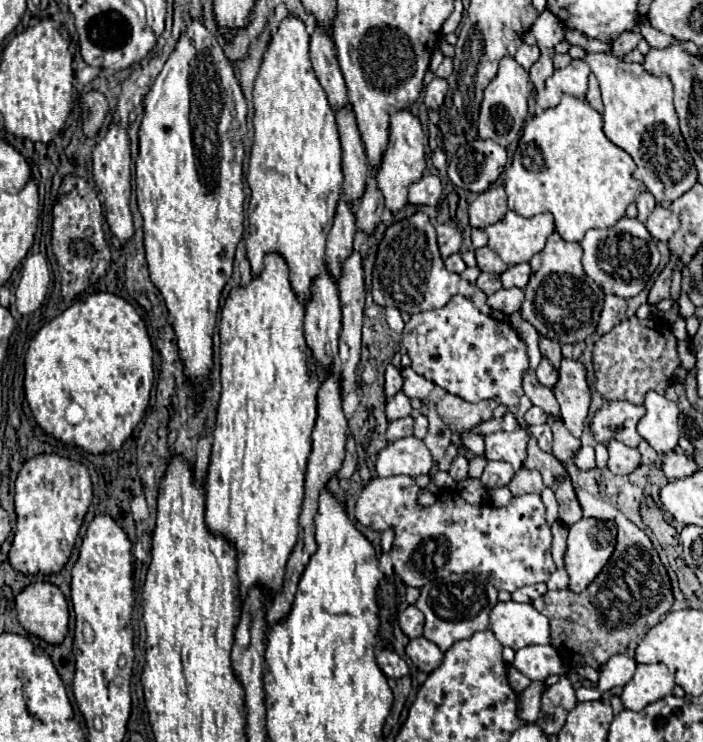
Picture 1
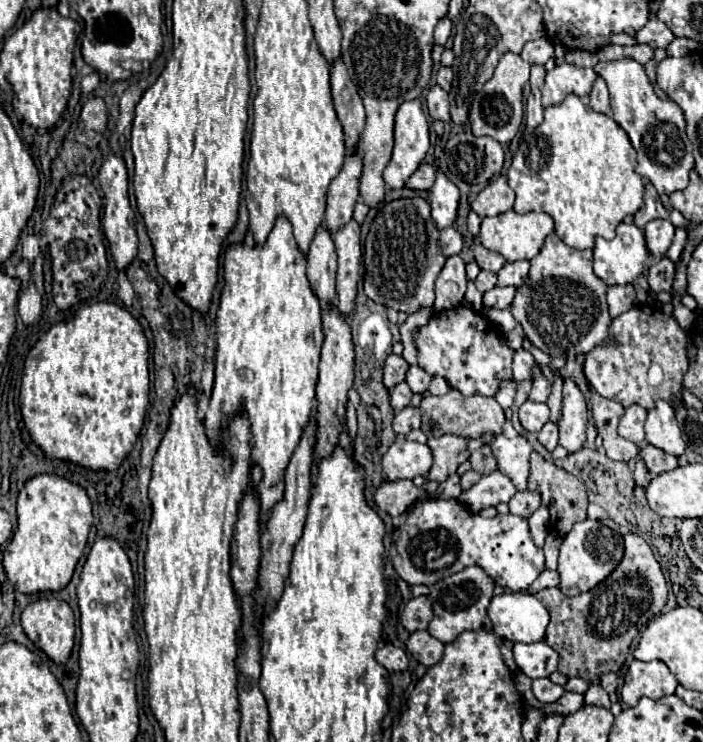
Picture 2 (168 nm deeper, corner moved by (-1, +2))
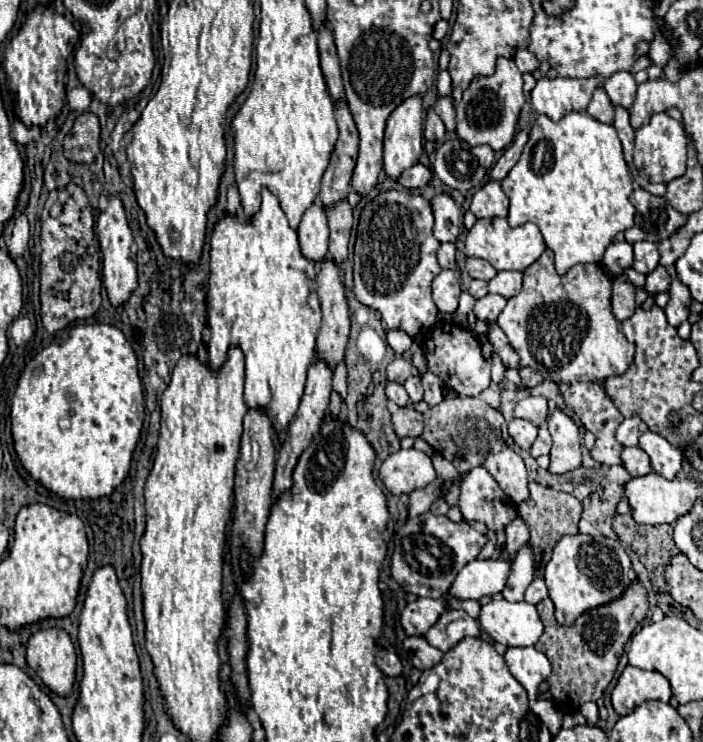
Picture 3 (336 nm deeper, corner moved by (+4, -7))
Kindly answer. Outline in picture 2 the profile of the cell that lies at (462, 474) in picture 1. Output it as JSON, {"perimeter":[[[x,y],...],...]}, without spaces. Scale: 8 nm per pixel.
{"perimeter":[[[457,472],[451,474],[445,482],[439,484],[439,488],[437,488],[437,496],[439,496],[439,498],[459,498],[461,492],[463,492],[459,480],[461,480],[461,476],[459,476]]]}

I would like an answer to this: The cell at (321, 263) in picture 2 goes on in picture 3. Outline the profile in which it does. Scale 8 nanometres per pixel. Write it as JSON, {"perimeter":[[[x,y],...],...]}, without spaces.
{"perimeter":[[[314,201],[302,215],[302,221],[298,225],[298,237],[302,253],[312,259],[320,261],[324,255],[328,255],[328,221],[326,221],[326,209],[320,201]]]}

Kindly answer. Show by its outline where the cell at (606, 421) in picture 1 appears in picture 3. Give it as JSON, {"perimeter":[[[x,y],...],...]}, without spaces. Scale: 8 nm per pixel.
{"perimeter":[[[630,417],[630,419],[624,419],[616,431],[616,439],[622,443],[622,445],[638,445],[638,439],[640,435],[646,431],[646,423],[640,419],[640,417]]]}

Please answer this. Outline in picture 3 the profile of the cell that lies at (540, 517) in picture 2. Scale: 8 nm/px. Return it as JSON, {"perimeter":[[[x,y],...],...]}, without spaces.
{"perimeter":[[[524,547],[520,555],[516,555],[516,559],[512,561],[512,573],[508,577],[506,587],[502,589],[502,597],[506,601],[522,601],[524,591],[528,589],[532,579],[534,579],[534,555],[528,547]]]}

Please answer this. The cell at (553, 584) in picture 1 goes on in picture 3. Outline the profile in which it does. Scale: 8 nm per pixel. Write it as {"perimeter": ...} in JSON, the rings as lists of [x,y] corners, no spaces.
{"perimeter":[[[538,577],[538,579],[534,579],[534,581],[530,583],[530,587],[526,589],[524,601],[526,601],[526,603],[536,605],[536,603],[540,603],[540,601],[542,601],[542,599],[546,599],[546,597],[548,597],[546,583],[544,583],[544,579],[542,579],[542,577]]]}

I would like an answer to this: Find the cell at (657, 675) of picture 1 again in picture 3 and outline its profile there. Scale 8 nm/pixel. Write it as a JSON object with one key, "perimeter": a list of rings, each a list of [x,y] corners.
{"perimeter":[[[628,665],[618,677],[618,683],[612,691],[612,707],[618,715],[628,715],[644,701],[658,699],[668,703],[670,697],[670,683],[662,673],[642,671]]]}

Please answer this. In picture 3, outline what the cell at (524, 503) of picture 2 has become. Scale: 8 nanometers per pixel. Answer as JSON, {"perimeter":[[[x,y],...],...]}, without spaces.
{"perimeter":[[[518,517],[506,527],[506,555],[508,559],[514,559],[516,553],[528,543],[528,527],[524,527],[524,521]]]}

